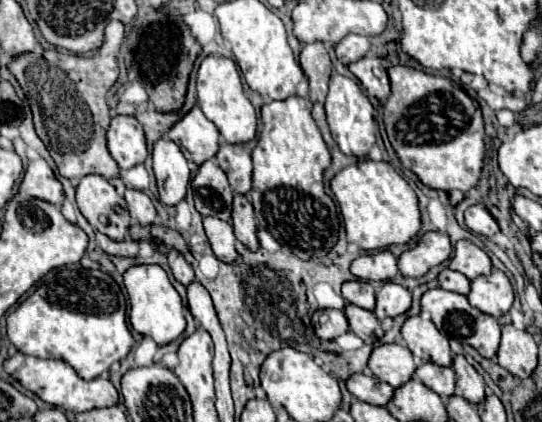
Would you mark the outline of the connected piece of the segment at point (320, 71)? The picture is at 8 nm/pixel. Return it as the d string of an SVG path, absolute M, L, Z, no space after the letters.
M322 43L304 45L300 51L300 67L302 67L304 75L308 77L308 95L310 95L310 101L314 103L312 117L332 153L332 149L338 145L334 143L334 139L328 131L328 123L326 123L326 115L324 115L324 97L328 93L328 81L332 75L332 63L326 53L326 47Z

